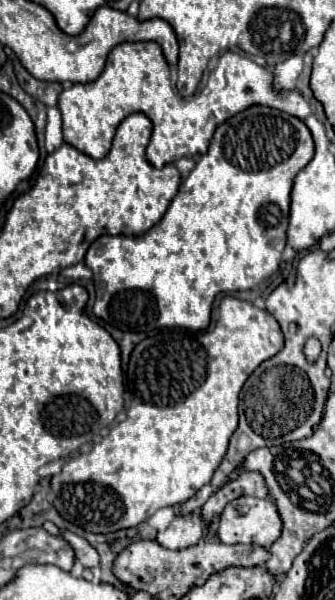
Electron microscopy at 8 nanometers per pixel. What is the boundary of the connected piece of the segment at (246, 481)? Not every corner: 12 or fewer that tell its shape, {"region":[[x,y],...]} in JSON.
{"region":[[242,473],[222,485],[222,507],[242,495],[266,497],[258,473]]}

